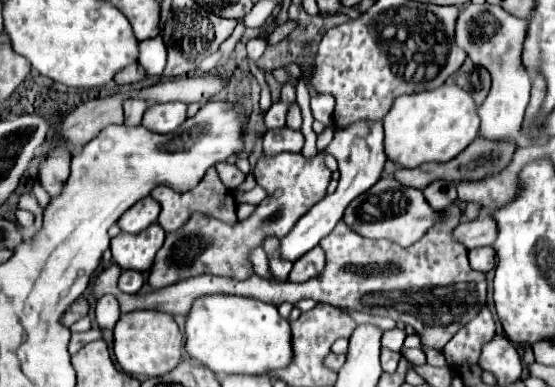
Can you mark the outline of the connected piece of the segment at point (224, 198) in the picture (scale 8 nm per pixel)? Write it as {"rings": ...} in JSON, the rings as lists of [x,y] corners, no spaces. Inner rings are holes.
{"rings":[[[210,168],[206,172],[206,176],[200,180],[200,184],[196,188],[192,188],[190,192],[178,194],[168,186],[158,186],[158,188],[152,190],[150,196],[160,202],[161,212],[157,222],[166,232],[176,232],[176,228],[182,228],[192,214],[204,214],[204,216],[222,220],[222,222],[226,222],[230,226],[234,226],[236,220],[238,220],[236,218],[236,200],[232,196],[232,192],[220,182],[220,178],[218,178],[214,168]]]}

